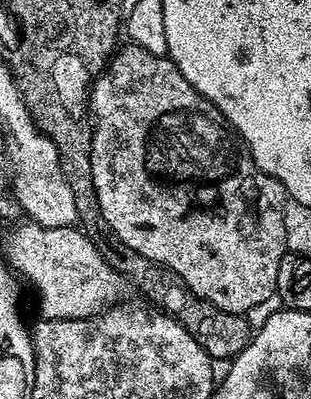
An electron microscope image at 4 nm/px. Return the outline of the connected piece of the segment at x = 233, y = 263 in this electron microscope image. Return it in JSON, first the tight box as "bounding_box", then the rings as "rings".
{"bounding_box":[90,43,290,315],"rings":[[[124,43],[113,52],[106,68],[92,82],[90,113],[94,118],[94,128],[91,130],[90,171],[94,179],[94,191],[98,195],[98,207],[102,211],[105,223],[112,231],[113,238],[126,247],[134,247],[138,255],[150,259],[155,265],[160,265],[171,273],[177,273],[191,293],[198,295],[203,301],[214,303],[214,307],[222,307],[222,311],[247,315],[251,309],[258,307],[258,303],[266,303],[266,299],[270,299],[270,295],[276,292],[278,263],[282,263],[284,254],[288,252],[284,204],[290,198],[284,192],[282,183],[278,183],[278,179],[257,170],[254,159],[248,153],[248,146],[241,141],[239,133],[229,125],[222,111],[218,111],[218,107],[210,103],[210,99],[206,99],[198,90],[190,87],[190,83],[186,83],[186,75],[178,71],[171,57],[150,55],[150,51],[142,47]]]}

